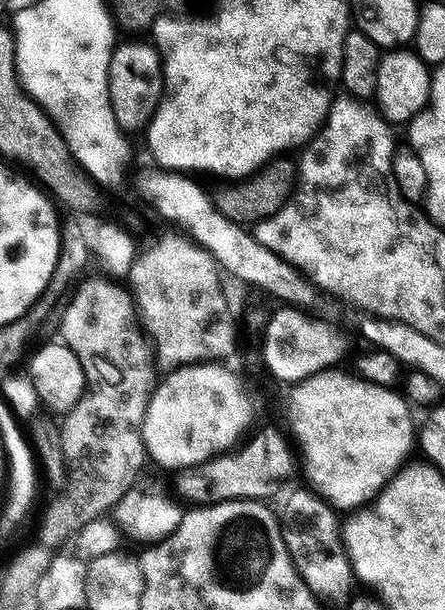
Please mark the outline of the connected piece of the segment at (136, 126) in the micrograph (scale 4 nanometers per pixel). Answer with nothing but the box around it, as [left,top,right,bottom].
[109,42,165,132]

